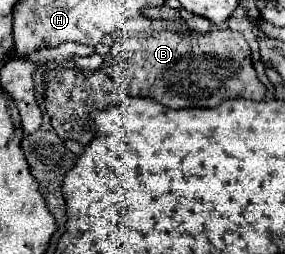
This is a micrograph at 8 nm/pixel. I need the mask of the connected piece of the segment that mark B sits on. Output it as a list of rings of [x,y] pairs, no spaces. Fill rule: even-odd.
[[[215,29],[209,35],[191,33],[187,39],[181,39],[175,31],[161,31],[149,37],[139,39],[117,39],[111,45],[109,55],[105,55],[99,69],[67,69],[61,67],[57,71],[49,71],[45,105],[51,117],[51,125],[57,135],[65,139],[75,139],[87,145],[93,135],[89,113],[97,109],[109,109],[111,105],[119,105],[123,95],[127,97],[153,97],[161,105],[183,109],[183,107],[215,107],[225,99],[265,99],[265,85],[259,81],[251,47],[239,31],[231,29]],[[67,107],[77,109],[77,113],[85,115],[85,123],[79,123]]]

